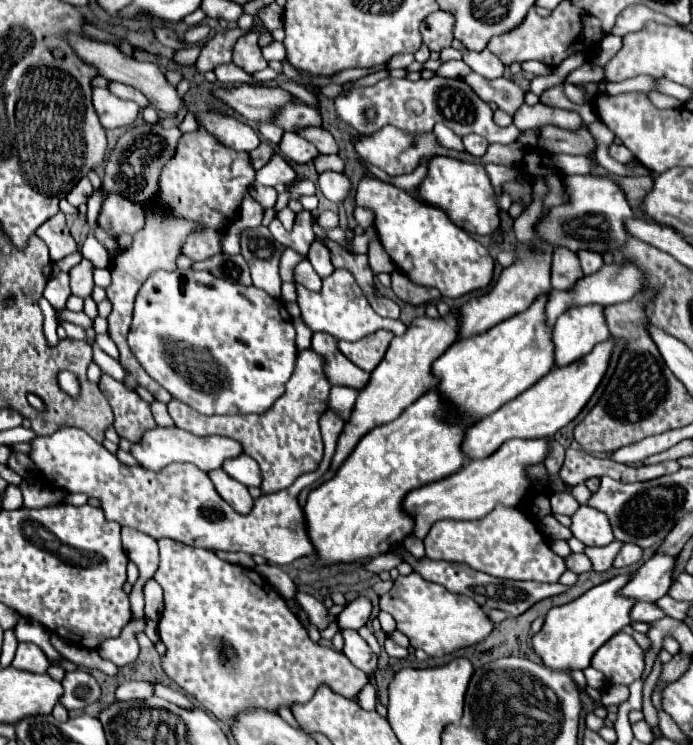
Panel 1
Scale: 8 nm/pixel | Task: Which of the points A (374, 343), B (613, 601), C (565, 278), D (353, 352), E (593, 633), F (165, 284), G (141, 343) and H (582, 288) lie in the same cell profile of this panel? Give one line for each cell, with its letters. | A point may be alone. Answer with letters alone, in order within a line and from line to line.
A D
B E
C
F G
H

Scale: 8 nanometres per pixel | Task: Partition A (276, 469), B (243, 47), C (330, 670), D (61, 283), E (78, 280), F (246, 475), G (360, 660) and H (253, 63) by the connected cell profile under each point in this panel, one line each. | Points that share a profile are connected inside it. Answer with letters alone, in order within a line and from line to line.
A
B H
C
D
E
F
G

